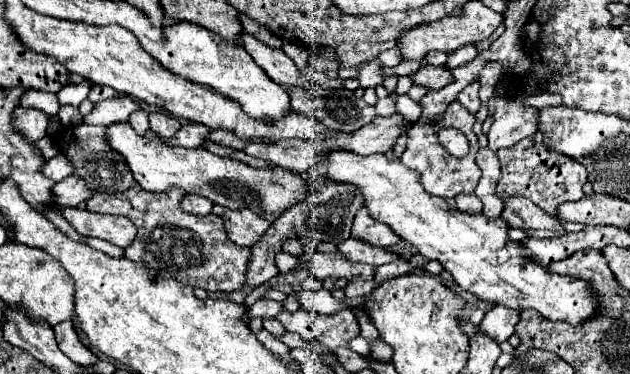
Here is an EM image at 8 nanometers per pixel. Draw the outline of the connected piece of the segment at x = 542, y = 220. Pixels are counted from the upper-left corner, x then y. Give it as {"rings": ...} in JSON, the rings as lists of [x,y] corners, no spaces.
{"rings":[[[508,197],[504,199],[504,221],[508,221],[510,227],[518,229],[552,229],[564,235],[564,227],[560,225],[558,217],[548,217],[538,205],[524,197]]]}

